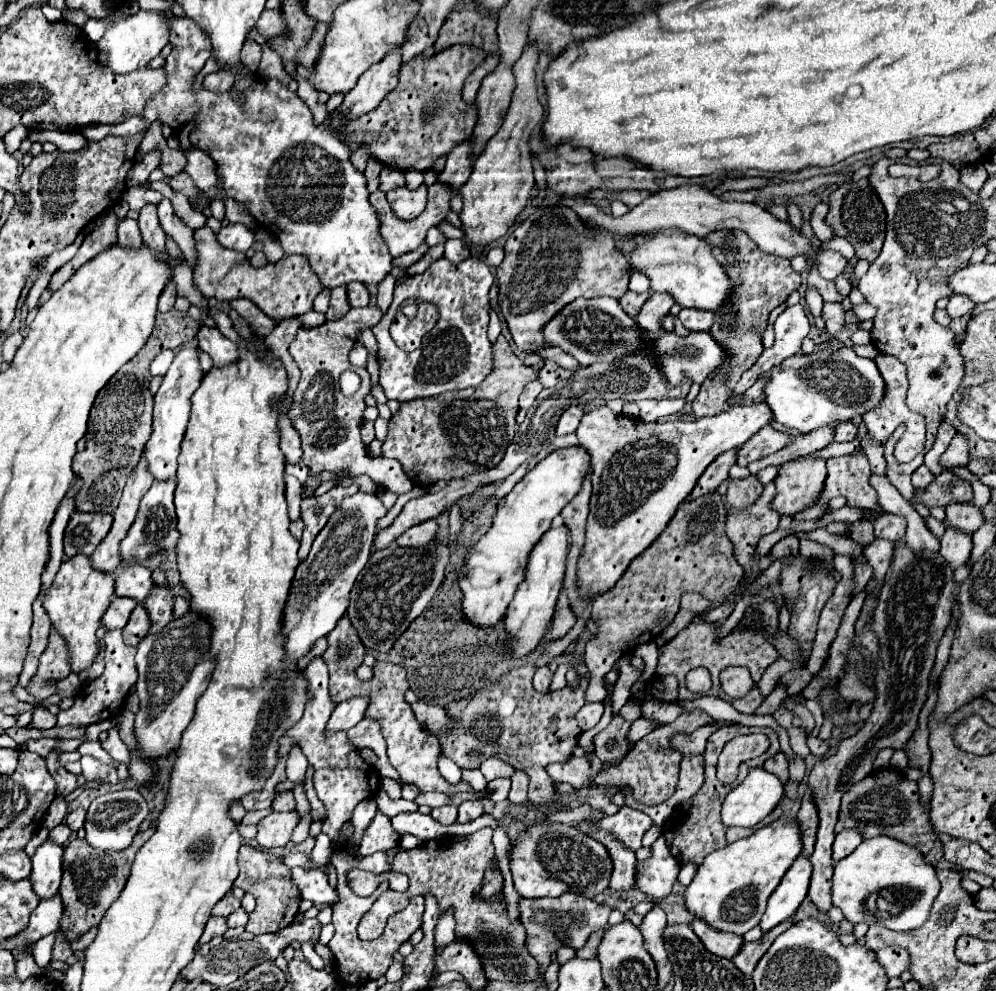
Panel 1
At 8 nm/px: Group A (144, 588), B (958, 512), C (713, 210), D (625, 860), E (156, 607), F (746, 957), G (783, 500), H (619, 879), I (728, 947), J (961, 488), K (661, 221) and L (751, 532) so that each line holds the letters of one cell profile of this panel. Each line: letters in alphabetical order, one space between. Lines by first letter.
A
B
C K
D H
E
F
G
I
J
L

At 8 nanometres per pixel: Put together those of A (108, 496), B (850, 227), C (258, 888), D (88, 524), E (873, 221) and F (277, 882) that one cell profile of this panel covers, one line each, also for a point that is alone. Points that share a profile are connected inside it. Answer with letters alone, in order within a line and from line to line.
A
B E
C F
D

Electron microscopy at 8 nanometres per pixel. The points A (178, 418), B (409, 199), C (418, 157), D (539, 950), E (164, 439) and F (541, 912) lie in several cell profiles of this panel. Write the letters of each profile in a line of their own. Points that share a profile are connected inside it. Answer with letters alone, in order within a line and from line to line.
A E
B
C
D F

